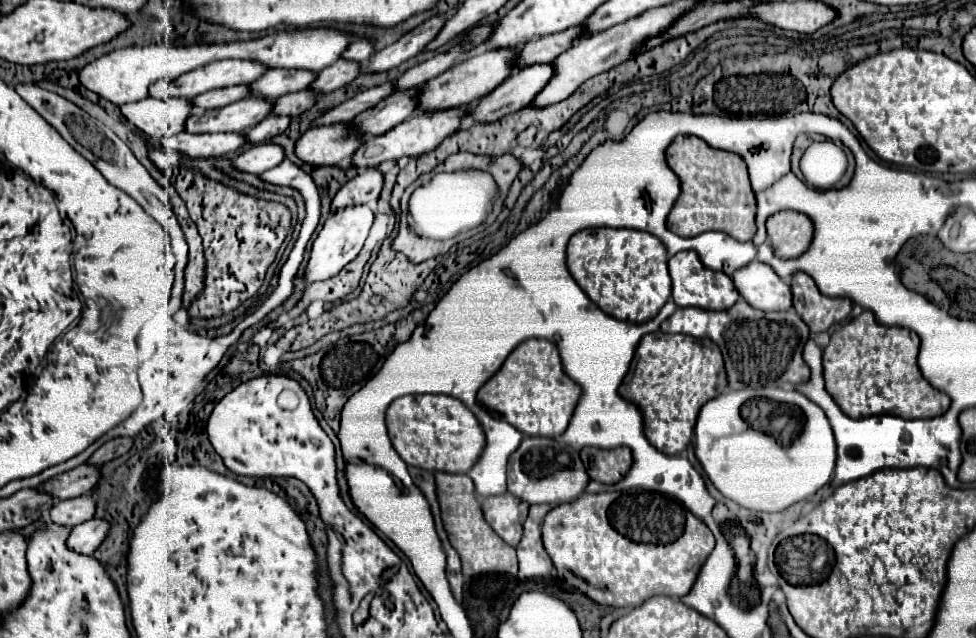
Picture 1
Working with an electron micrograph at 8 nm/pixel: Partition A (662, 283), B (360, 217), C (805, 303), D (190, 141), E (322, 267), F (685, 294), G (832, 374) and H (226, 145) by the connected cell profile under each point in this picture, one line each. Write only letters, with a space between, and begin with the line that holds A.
A
B E
C
D H
F
G

